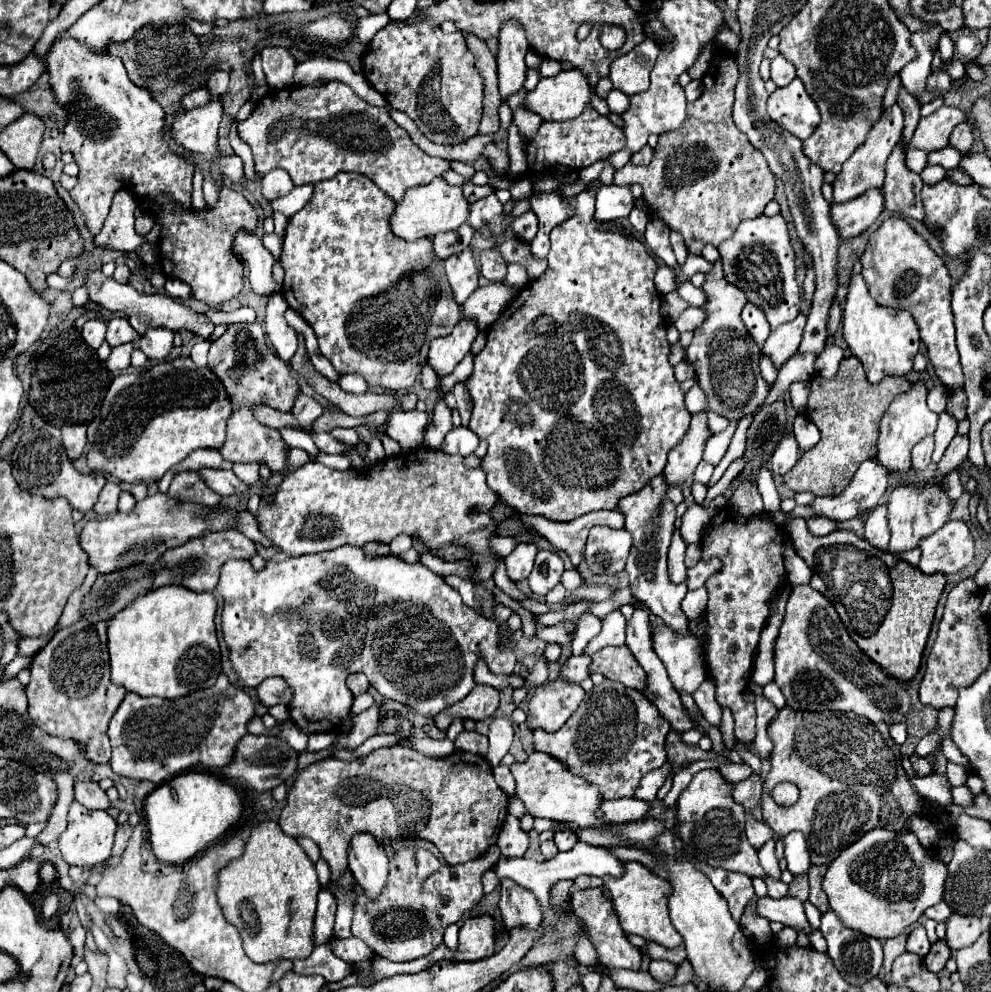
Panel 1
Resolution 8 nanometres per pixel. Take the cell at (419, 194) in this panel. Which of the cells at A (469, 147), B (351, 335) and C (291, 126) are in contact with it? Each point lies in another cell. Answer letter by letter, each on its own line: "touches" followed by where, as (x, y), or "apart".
A: apart
B: touches (401, 237)
C: touches (416, 186)

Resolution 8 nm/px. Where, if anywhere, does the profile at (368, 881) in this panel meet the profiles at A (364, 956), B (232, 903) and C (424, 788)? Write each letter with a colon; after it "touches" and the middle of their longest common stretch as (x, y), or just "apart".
A: apart
B: apart
C: touches (352, 837)

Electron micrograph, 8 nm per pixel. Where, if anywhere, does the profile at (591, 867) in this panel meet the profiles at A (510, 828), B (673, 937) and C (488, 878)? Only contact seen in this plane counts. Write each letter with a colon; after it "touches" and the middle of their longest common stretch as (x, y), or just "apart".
A: touches (510, 856)
B: touches (618, 876)
C: touches (496, 873)

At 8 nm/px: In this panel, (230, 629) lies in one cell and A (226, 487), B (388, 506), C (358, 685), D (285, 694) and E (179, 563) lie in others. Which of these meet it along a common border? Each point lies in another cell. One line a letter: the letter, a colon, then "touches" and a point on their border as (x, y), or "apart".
A: apart
B: touches (321, 551)
C: touches (353, 673)
D: touches (285, 682)
E: touches (222, 566)

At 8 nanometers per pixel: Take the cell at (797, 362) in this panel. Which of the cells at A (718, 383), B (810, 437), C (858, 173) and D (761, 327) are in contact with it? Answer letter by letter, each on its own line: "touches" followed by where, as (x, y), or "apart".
A: touches (767, 396)
B: apart
C: apart
D: apart

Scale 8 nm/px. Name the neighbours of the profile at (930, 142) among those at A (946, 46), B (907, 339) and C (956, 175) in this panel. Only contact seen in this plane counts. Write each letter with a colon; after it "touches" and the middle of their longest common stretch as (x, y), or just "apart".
A: apart
B: apart
C: apart

